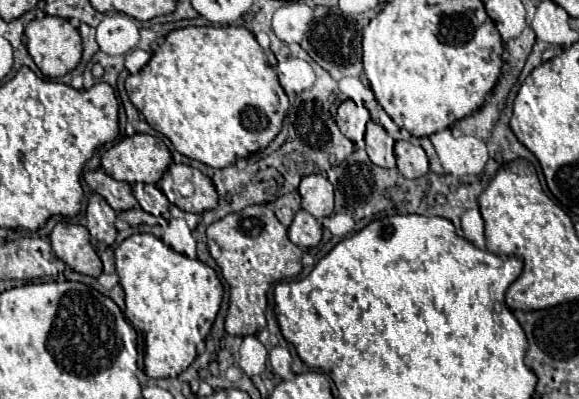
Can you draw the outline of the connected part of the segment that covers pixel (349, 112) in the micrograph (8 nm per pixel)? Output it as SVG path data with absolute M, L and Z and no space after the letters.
M347 99L339 105L335 119L341 133L349 137L355 145L363 147L363 135L365 135L365 125L369 121L369 111L363 105L357 105L351 99Z

